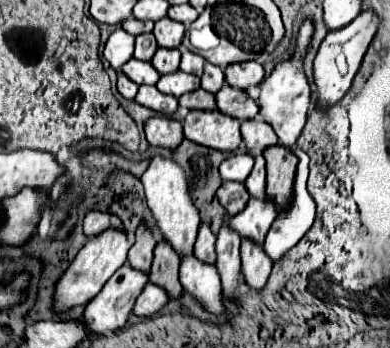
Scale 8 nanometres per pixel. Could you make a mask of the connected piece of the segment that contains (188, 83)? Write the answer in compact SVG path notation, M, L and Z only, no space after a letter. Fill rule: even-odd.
M177 70L173 74L165 74L157 82L157 90L159 92L171 94L175 98L179 98L179 96L183 96L187 92L193 92L197 88L199 88L199 76L191 76L191 74L185 74L181 70Z

